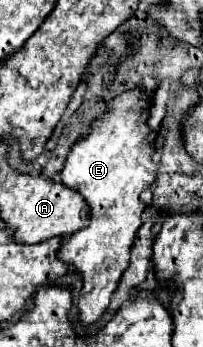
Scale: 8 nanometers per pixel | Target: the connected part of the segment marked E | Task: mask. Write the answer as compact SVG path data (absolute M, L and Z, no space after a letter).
M140 87L114 97L106 113L92 123L90 133L74 143L62 169L62 183L76 189L92 211L90 225L70 235L60 249L60 259L72 263L84 279L80 297L80 323L84 325L98 321L106 311L122 271L128 267L130 249L142 225L146 205L140 193L156 181L156 141L148 139L154 131L148 125L150 109L152 97Z

